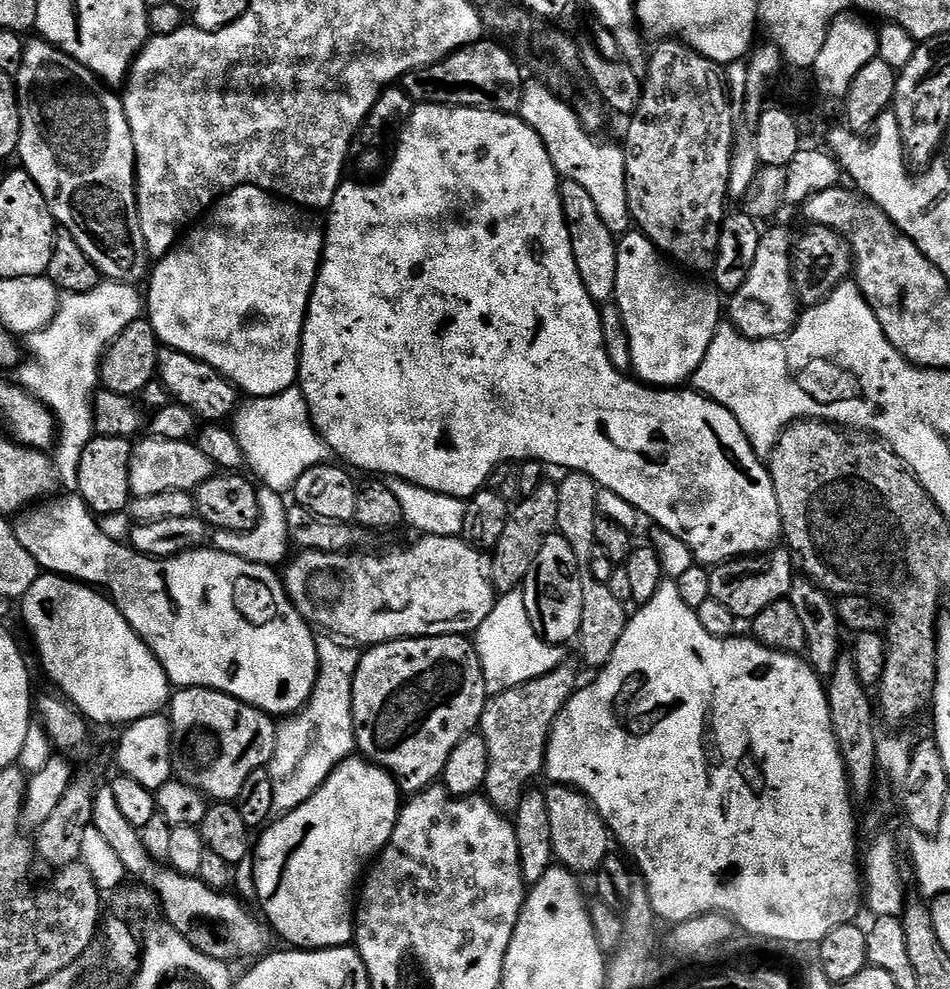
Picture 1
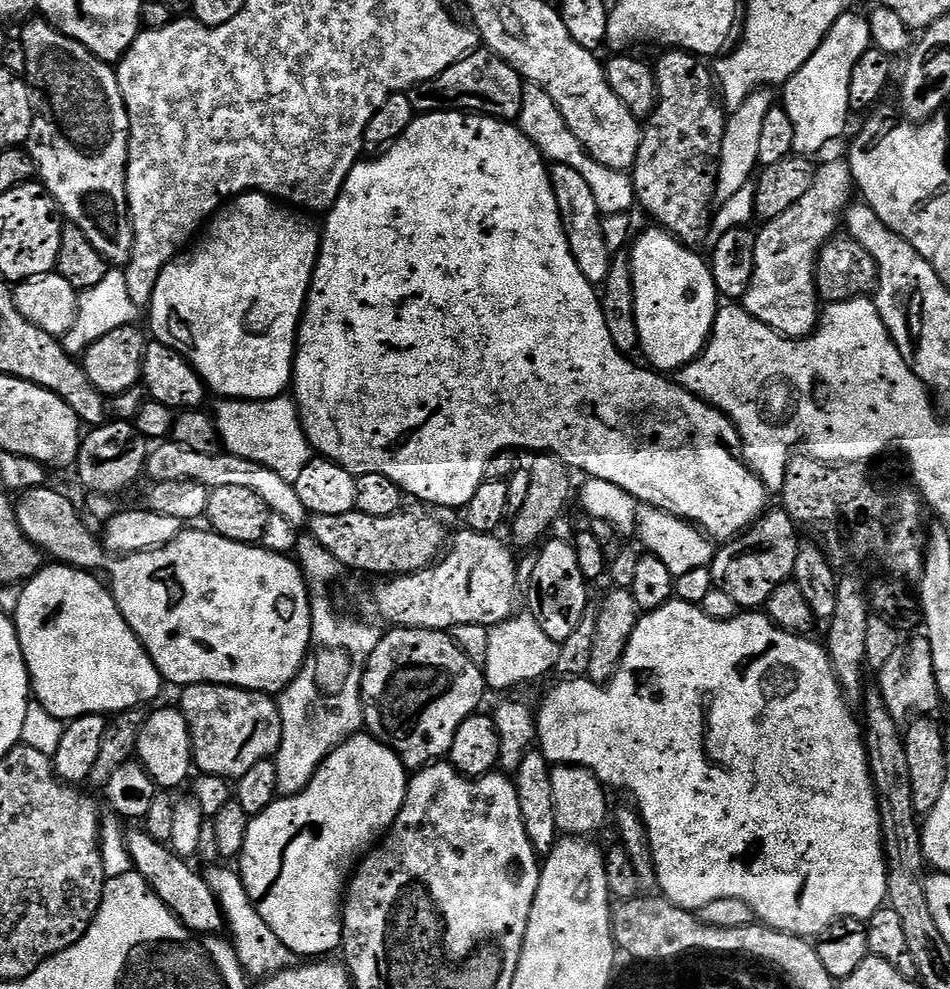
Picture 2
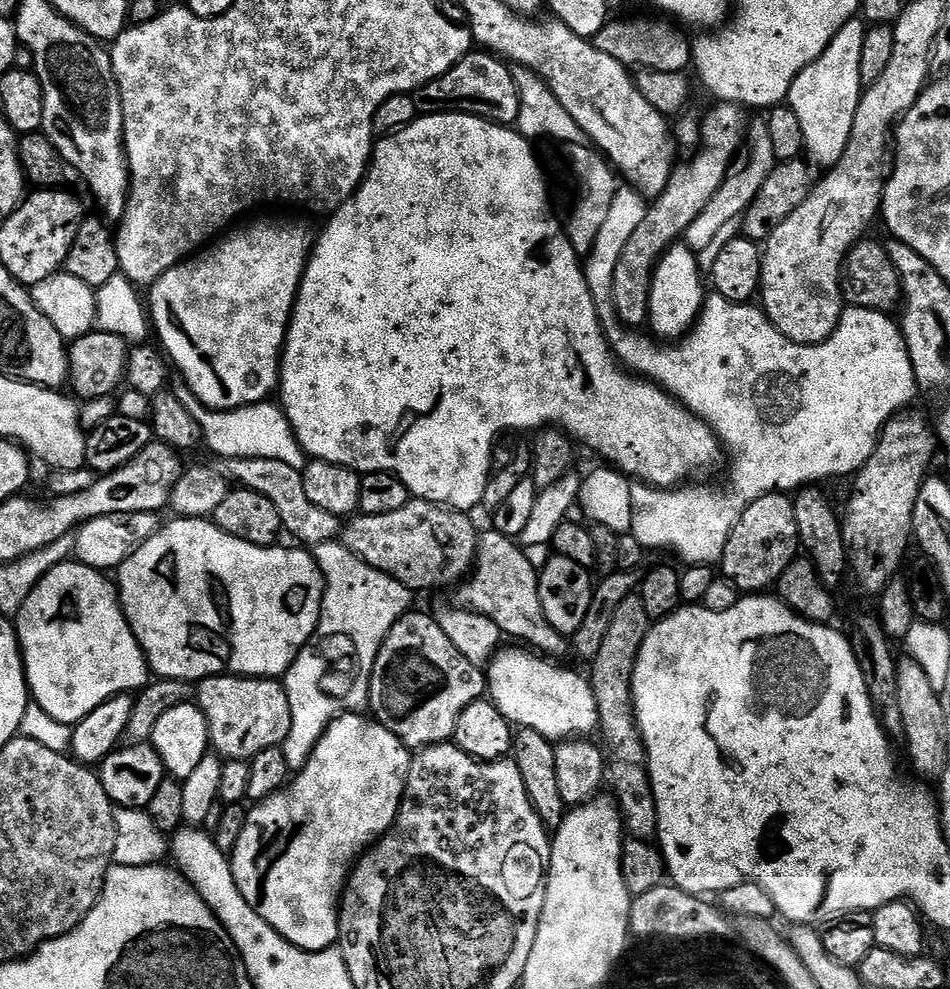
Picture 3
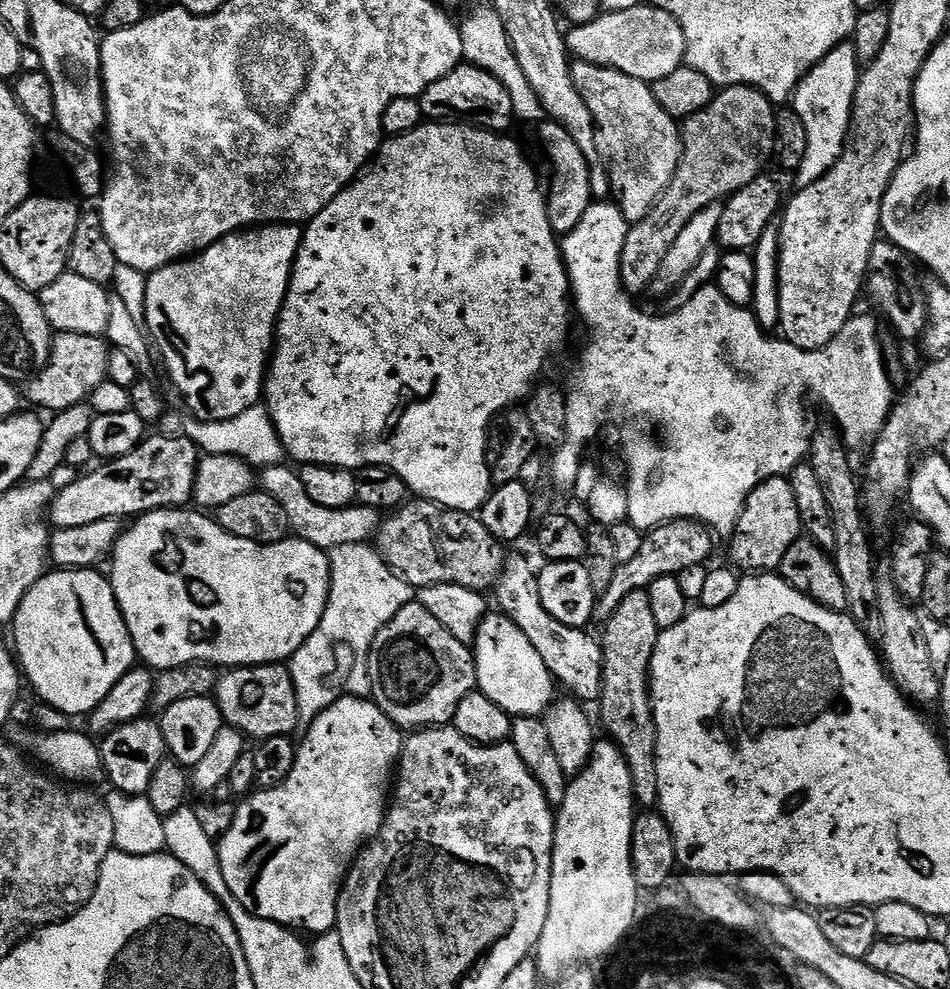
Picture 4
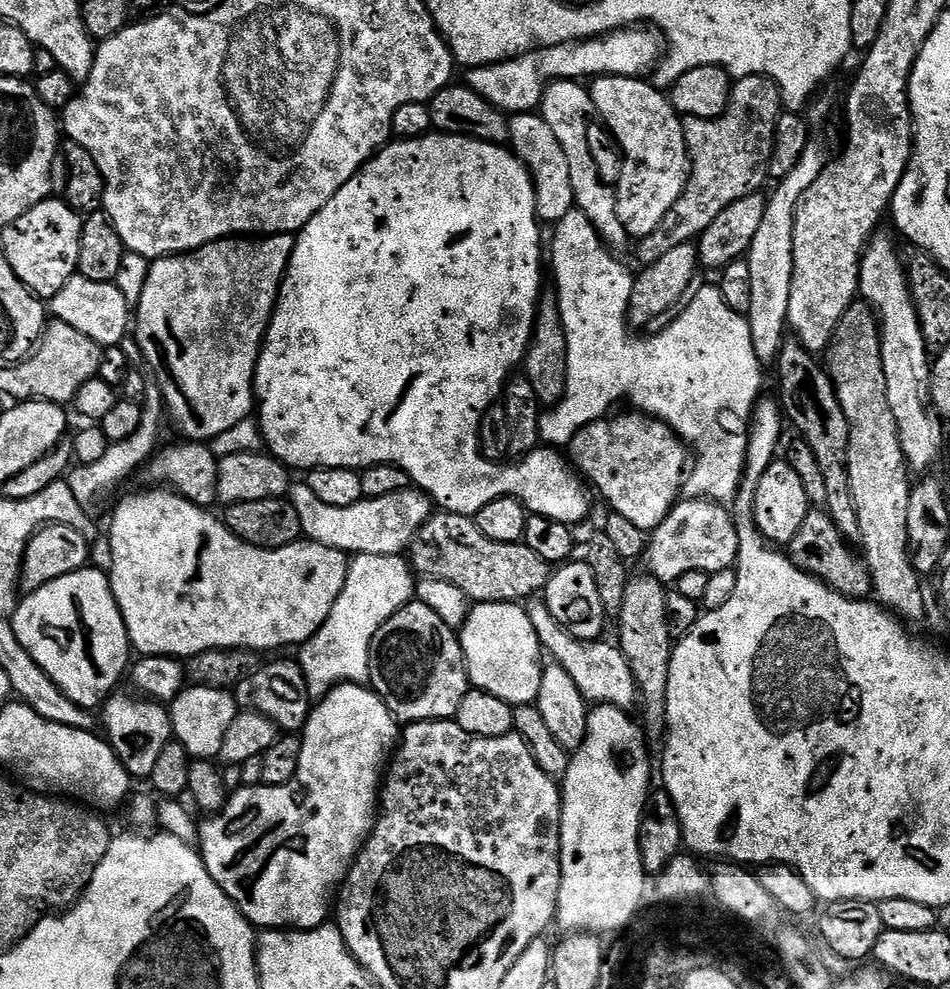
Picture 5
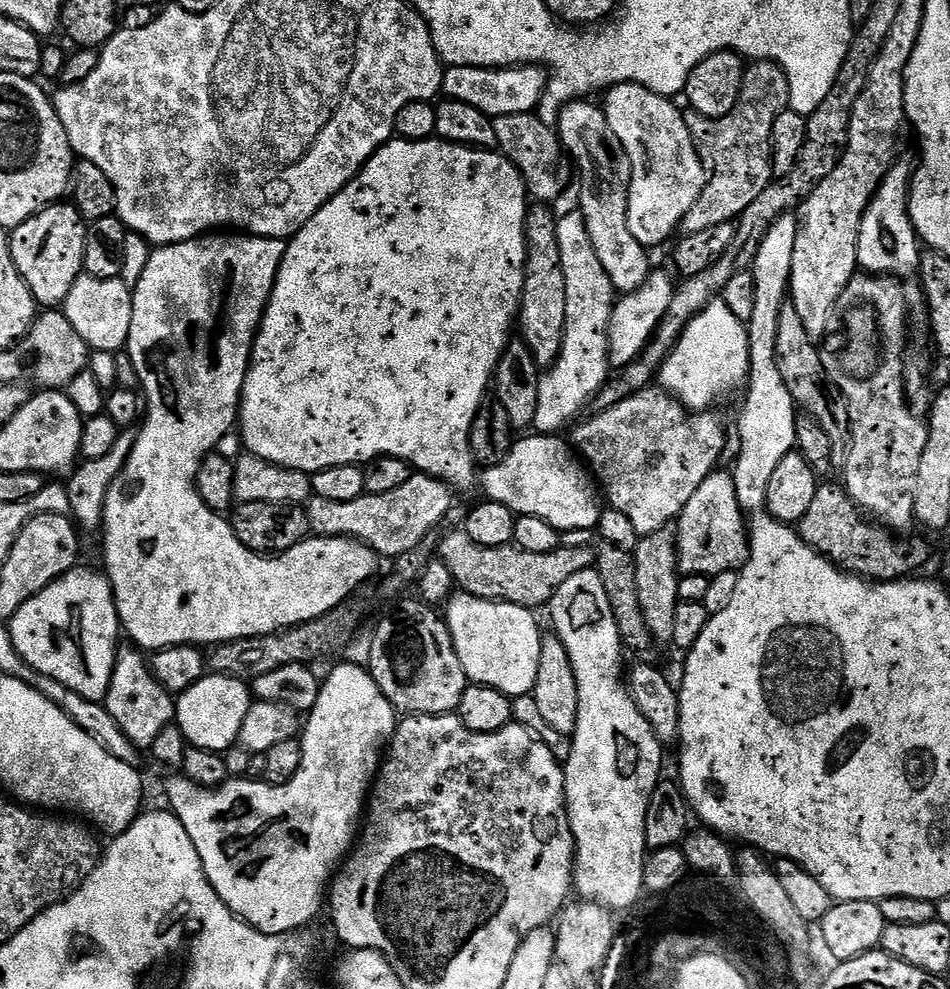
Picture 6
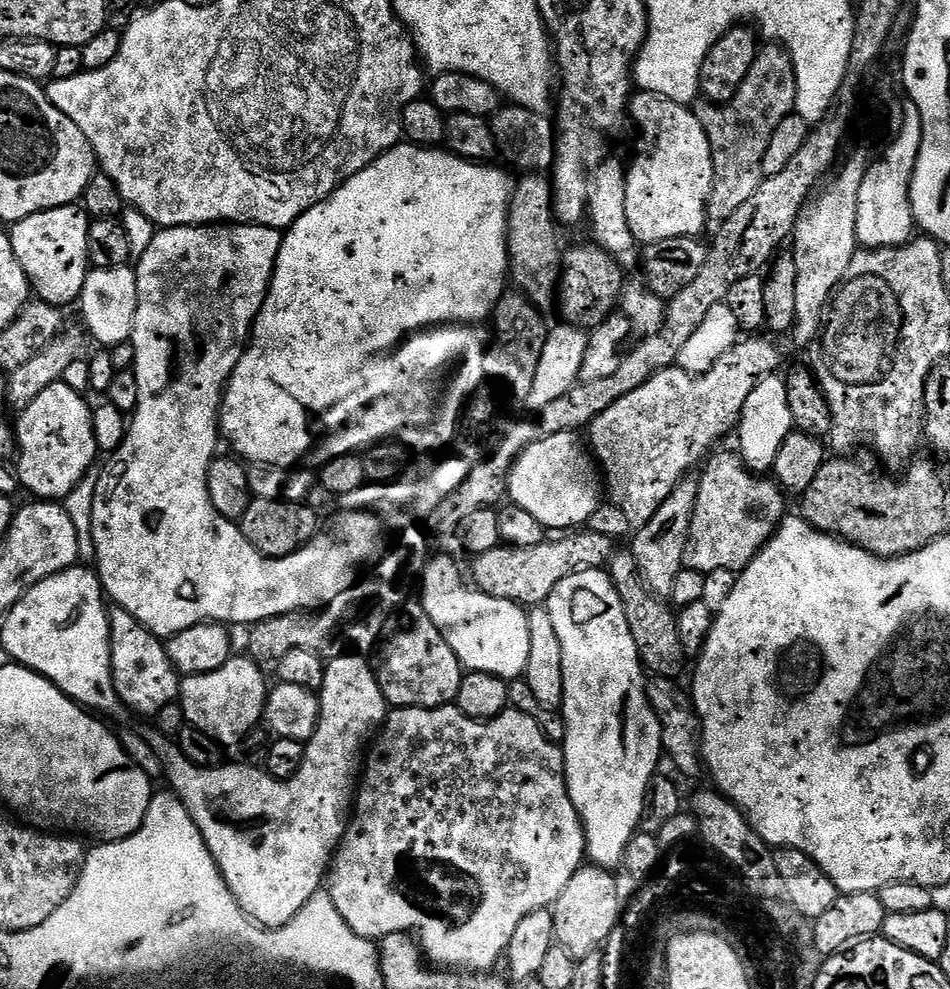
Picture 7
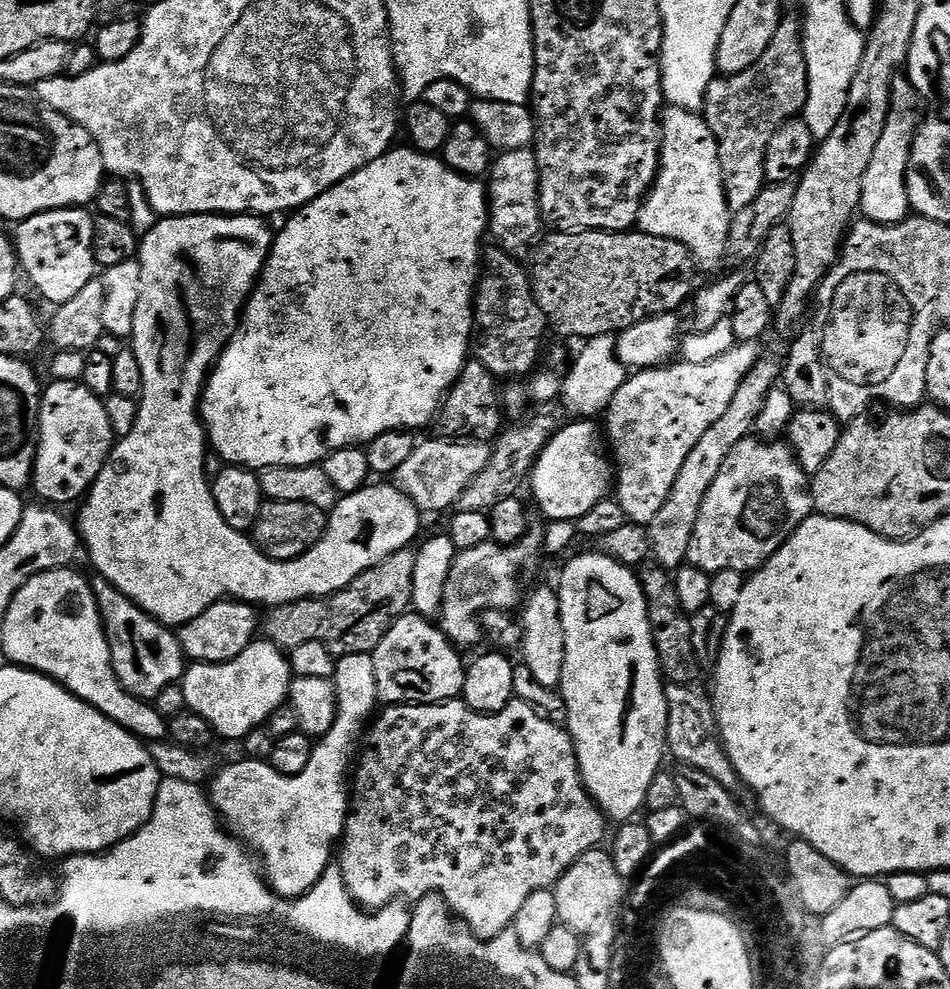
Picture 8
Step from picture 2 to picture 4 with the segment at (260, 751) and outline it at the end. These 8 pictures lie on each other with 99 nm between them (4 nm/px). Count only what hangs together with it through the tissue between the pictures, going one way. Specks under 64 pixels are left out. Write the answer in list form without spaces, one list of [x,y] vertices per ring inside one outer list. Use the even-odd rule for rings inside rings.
[[[283,663],[254,664],[251,668],[234,668],[225,671],[219,677],[214,699],[224,716],[225,725],[238,729],[246,738],[252,739],[253,736],[256,742],[263,742],[279,736],[292,736],[295,733],[295,728],[301,727],[302,724],[298,710],[298,698],[294,688],[294,678],[291,671]]]

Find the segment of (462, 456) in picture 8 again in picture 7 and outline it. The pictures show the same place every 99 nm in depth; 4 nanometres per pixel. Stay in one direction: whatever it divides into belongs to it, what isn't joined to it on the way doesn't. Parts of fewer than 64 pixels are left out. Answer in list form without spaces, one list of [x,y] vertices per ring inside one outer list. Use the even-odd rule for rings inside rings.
[[[453,454],[445,460],[424,460],[421,464],[413,463],[407,472],[403,472],[391,484],[363,484],[358,490],[339,497],[339,507],[346,512],[370,512],[380,517],[389,529],[403,530],[413,527],[417,522],[427,521],[434,510],[445,498],[450,498],[462,482],[466,482],[469,461]]]

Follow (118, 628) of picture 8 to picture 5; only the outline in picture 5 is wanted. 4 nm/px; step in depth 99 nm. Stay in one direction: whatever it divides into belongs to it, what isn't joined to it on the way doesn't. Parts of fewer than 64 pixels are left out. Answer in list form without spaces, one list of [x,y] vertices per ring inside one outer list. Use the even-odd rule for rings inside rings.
[[[117,691],[115,694],[108,697],[107,700],[104,701],[102,705],[102,713],[104,712],[104,720],[102,716],[102,728],[104,724],[104,732],[103,735],[106,737],[109,744],[112,745],[112,749],[114,750],[114,754],[118,759],[122,762],[122,766],[129,774],[129,777],[136,778],[136,776],[144,776],[144,778],[151,777],[152,771],[154,770],[155,760],[162,754],[162,750],[166,748],[166,746],[170,743],[173,743],[174,737],[172,735],[172,713],[169,711],[165,705],[147,698],[141,698],[139,695],[131,694],[132,696],[127,696],[126,693]]]

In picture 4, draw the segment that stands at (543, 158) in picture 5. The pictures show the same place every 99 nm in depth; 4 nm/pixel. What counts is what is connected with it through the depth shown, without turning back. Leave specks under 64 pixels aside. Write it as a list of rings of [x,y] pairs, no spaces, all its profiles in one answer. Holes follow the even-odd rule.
[[[540,122],[535,125],[536,140],[552,167],[552,185],[547,185],[546,199],[548,201],[548,217],[552,231],[557,234],[572,232],[578,222],[582,222],[582,214],[594,202],[592,183],[590,182],[590,162],[580,148],[570,138],[561,124]]]

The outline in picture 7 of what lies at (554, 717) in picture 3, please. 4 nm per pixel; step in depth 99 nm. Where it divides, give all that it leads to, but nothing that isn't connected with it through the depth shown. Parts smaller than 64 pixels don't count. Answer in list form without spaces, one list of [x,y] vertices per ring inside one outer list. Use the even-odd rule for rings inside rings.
[[[433,555],[424,567],[418,584],[418,603],[424,607],[430,622],[443,632],[461,668],[468,672],[494,674],[509,682],[523,677],[530,662],[528,612],[513,600],[494,598],[469,586],[459,566],[450,557],[440,555]]]

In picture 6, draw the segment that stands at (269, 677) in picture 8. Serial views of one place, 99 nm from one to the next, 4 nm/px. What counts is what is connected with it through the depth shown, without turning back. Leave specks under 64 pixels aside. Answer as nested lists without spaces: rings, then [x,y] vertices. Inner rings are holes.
[[[206,674],[179,693],[174,722],[191,747],[224,754],[239,741],[242,722],[246,722],[246,710],[250,710],[253,702],[253,689],[245,681],[233,676]]]

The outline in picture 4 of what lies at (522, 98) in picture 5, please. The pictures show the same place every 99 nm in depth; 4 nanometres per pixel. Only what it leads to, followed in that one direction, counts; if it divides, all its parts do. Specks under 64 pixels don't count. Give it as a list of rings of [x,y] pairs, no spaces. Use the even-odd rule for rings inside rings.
[[[650,2],[626,11],[604,12],[590,23],[575,25],[565,33],[565,44],[569,53],[581,63],[616,69],[647,84],[683,67],[688,49],[678,20]]]

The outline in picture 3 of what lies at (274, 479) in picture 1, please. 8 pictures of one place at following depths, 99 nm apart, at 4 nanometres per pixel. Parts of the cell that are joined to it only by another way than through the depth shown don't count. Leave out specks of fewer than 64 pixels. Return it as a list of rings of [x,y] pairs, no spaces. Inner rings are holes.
[[[173,379],[170,390],[174,394],[174,398],[178,398],[178,403],[182,405],[183,409],[201,427],[206,448],[217,452],[220,458],[224,460],[230,458],[246,458],[247,460],[250,458],[274,458],[274,462],[286,462],[286,466],[303,469],[306,463],[306,453],[303,446],[296,440],[288,416],[279,403],[261,402],[248,404],[244,408],[231,408],[228,412],[215,412],[213,408],[206,407],[188,389],[188,385],[184,383],[183,379]]]

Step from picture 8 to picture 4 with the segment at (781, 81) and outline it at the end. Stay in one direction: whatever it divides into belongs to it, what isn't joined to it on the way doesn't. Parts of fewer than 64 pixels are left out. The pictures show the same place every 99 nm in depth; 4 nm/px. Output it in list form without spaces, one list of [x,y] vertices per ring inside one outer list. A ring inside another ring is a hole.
[[[747,84],[721,89],[710,106],[681,123],[681,160],[675,178],[650,214],[628,229],[620,280],[634,296],[646,292],[683,227],[710,205],[725,201],[763,175],[776,147],[776,108],[768,96]]]

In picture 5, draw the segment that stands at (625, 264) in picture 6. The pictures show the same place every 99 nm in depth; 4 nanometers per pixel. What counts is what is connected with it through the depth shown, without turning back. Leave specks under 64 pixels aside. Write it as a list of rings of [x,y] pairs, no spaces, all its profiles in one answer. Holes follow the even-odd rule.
[[[575,79],[554,80],[545,87],[538,112],[543,116],[546,126],[554,130],[554,138],[558,138],[562,151],[566,153],[566,162],[570,166],[570,182],[574,185],[575,207],[584,212],[586,218],[590,218],[596,232],[609,248],[620,250],[624,243],[629,243],[630,237],[618,218],[616,189],[600,177],[600,168],[596,165],[595,154],[592,153],[592,140],[588,135],[592,132],[596,107],[592,101],[591,91]]]

